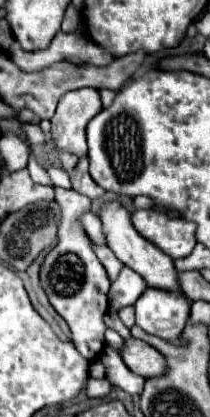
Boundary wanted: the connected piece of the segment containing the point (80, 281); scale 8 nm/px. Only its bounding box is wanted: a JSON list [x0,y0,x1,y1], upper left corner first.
[40,187,110,361]

